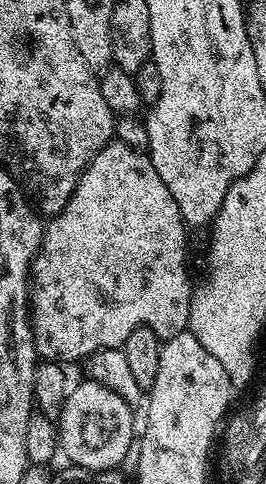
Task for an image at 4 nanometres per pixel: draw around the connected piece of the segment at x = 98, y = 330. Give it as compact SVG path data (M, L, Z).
M118 139L111 140L96 157L83 168L82 175L75 185L73 195L69 203L59 213L54 214L46 222L43 230L43 243L39 246L39 252L31 260L29 270L29 306L31 305L31 333L35 336L34 352L44 362L68 363L67 361L79 361L91 356L102 349L118 349L133 335L137 327L144 325L153 330L161 339L166 339L184 332L191 324L191 298L193 296L193 284L187 278L187 233L189 227L183 221L181 211L173 195L169 195L169 187L161 183L161 175L157 175L157 167L151 165L150 156L142 149L134 149Z

